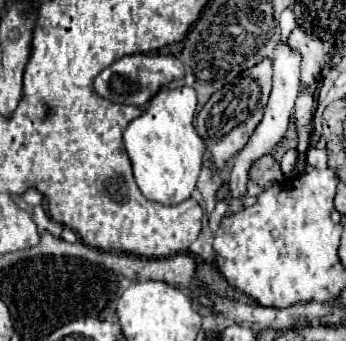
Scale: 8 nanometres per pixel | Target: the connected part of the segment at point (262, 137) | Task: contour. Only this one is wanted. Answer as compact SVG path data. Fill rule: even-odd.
M277 43L275 47L275 55L273 55L273 91L271 91L271 97L269 97L269 103L265 107L265 115L261 119L261 123L257 125L257 129L253 131L249 143L245 145L245 149L237 155L235 163L233 163L233 169L231 169L231 175L229 175L229 189L231 189L231 203L229 203L229 215L231 213L237 213L241 211L241 199L243 199L243 193L245 193L245 183L249 179L249 169L253 165L255 159L259 159L261 155L267 155L273 151L273 147L283 139L285 131L287 131L287 125L289 125L289 117L293 115L293 107L295 107L295 101L297 101L297 95L299 95L299 87L301 87L301 81L299 81L299 65L301 65L301 57L295 49L289 47L289 43Z

